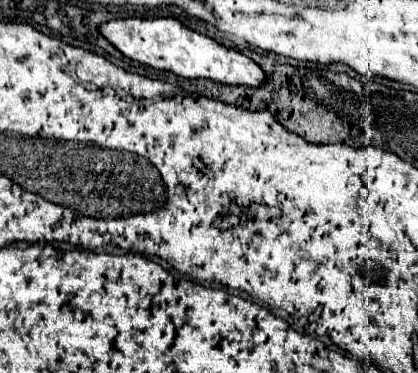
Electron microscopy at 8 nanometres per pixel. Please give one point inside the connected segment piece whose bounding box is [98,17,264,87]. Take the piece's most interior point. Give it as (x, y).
(165, 43)

